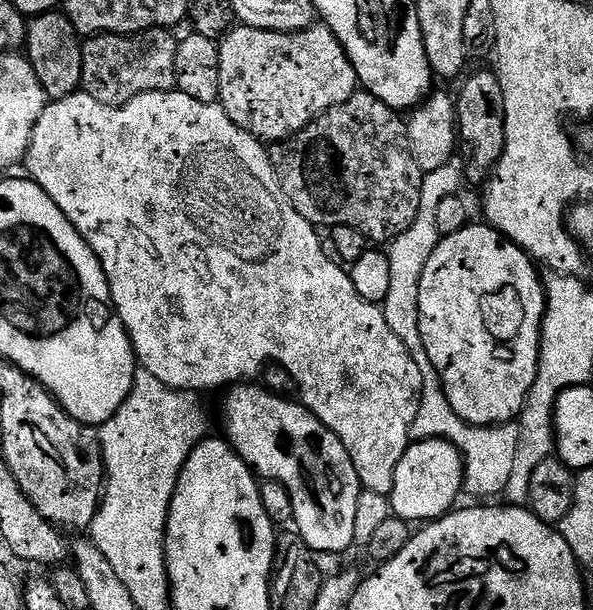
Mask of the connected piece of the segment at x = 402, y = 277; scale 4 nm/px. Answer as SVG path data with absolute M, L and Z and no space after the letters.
M461 156L450 158L444 167L436 167L436 171L425 174L420 191L420 211L416 215L416 223L404 231L396 240L389 242L388 256L392 283L388 287L388 299L380 308L384 319L388 319L388 327L396 331L400 343L408 347L408 351L416 359L416 367L420 367L422 376L422 402L420 411L416 411L416 419L410 428L414 441L427 441L435 437L441 441L452 443L462 452L462 460L466 462L467 494L474 497L494 497L505 494L508 478L512 475L512 466L516 459L518 446L518 426L511 423L491 427L488 425L467 425L448 403L442 390L442 380L438 378L436 367L432 367L432 359L424 351L424 339L420 335L420 275L424 275L424 266L432 259L432 251L436 251L440 236L436 225L436 207L442 199L459 192L462 181L467 180L466 161Z

